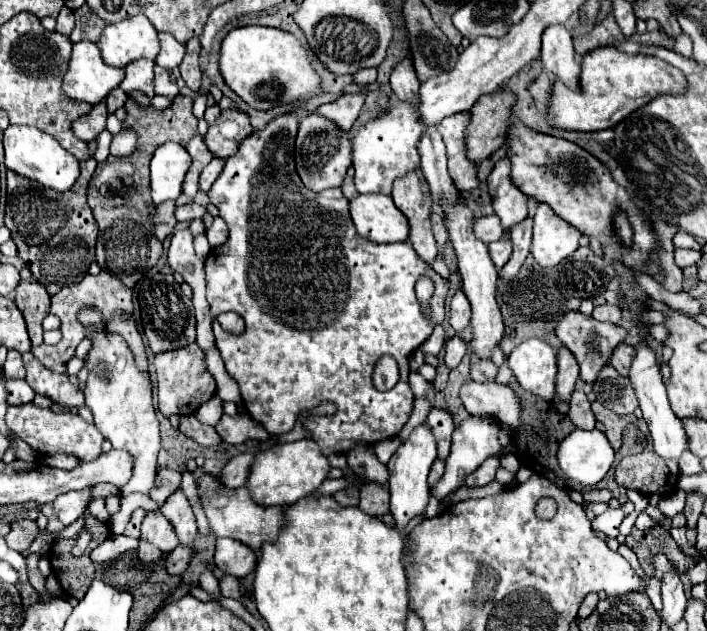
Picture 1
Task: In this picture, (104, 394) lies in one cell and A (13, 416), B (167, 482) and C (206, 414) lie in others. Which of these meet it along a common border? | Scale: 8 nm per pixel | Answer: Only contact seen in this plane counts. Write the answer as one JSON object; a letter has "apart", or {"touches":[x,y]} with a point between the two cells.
{"A":{"touches":[99,431]},"B":{"touches":[154,481]},"C":"apart"}

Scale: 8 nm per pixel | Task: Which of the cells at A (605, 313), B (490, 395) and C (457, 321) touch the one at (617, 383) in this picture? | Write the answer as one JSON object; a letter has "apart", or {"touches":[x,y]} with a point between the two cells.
{"A":"apart","B":"apart","C":"apart"}

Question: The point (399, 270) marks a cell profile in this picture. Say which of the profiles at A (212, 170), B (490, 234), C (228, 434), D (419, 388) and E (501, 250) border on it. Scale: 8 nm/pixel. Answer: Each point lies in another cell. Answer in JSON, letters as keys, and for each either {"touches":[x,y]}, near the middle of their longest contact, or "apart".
{"A":{"touches":[218,175]},"B":"apart","C":{"touches":[259,423]},"D":{"touches":[409,385]},"E":"apart"}

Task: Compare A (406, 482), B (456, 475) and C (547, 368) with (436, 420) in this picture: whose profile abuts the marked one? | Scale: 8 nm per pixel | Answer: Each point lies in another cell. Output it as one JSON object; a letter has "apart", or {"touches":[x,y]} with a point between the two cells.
{"A":{"touches":[434,437]},"B":{"touches":[450,443]},"C":"apart"}

